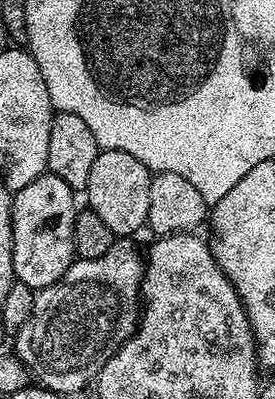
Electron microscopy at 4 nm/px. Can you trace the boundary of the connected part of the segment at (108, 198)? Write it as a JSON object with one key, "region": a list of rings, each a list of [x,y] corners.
{"region":[[[99,150],[96,156],[96,164],[92,164],[92,173],[88,176],[88,184],[84,191],[84,197],[87,198],[89,209],[96,212],[96,216],[100,216],[100,220],[104,220],[104,224],[108,224],[108,228],[116,236],[134,236],[138,229],[143,229],[146,226],[148,220],[148,192],[150,191],[150,180],[152,177],[152,171],[144,164],[140,164],[140,160],[136,160],[136,156],[128,156],[128,152],[116,152],[115,150]]]}

